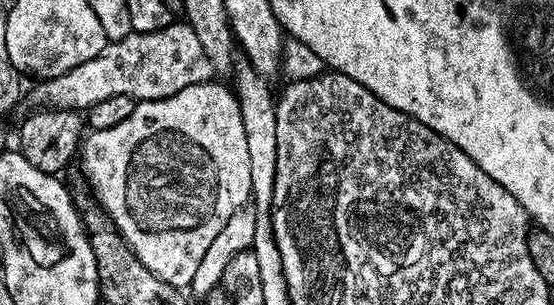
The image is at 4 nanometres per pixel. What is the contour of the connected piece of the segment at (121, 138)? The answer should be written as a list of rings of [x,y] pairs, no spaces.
[[[211,81],[188,85],[188,89],[180,89],[180,93],[172,97],[139,102],[132,115],[120,124],[110,129],[91,130],[80,147],[82,171],[90,182],[89,190],[97,206],[114,224],[114,230],[130,246],[135,257],[160,277],[160,281],[179,289],[189,288],[212,241],[228,219],[251,200],[248,137],[244,137],[237,96],[227,84],[226,87]]]

